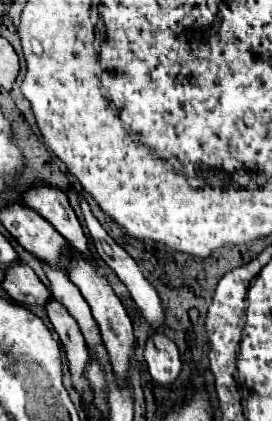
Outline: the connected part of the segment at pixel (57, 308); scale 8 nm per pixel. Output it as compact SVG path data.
M54 298L48 300L46 304L46 314L56 330L56 334L60 336L68 362L70 362L70 372L72 372L72 382L74 388L82 394L82 396L90 396L90 390L86 388L86 378L82 376L84 366L88 362L88 346L84 342L84 336L78 328L78 322L74 322L74 318L70 318L68 310Z

